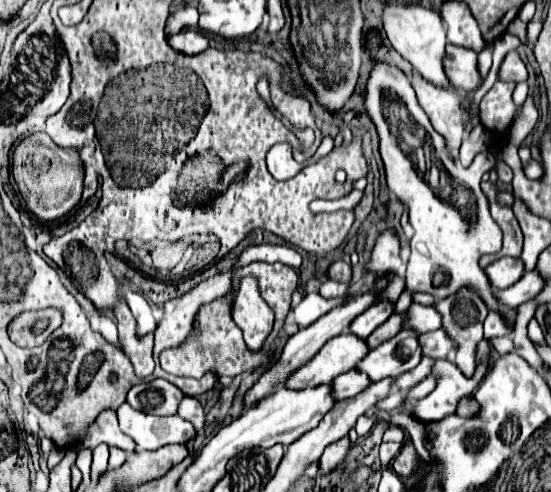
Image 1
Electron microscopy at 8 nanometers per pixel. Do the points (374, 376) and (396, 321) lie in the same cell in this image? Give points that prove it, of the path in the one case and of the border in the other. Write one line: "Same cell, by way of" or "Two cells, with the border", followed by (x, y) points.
Two cells, with the border (368, 351), (378, 348), (381, 344), (383, 344), (383, 342), (386, 342), (387, 340), (393, 338), (393, 336), (396, 336), (402, 329)

